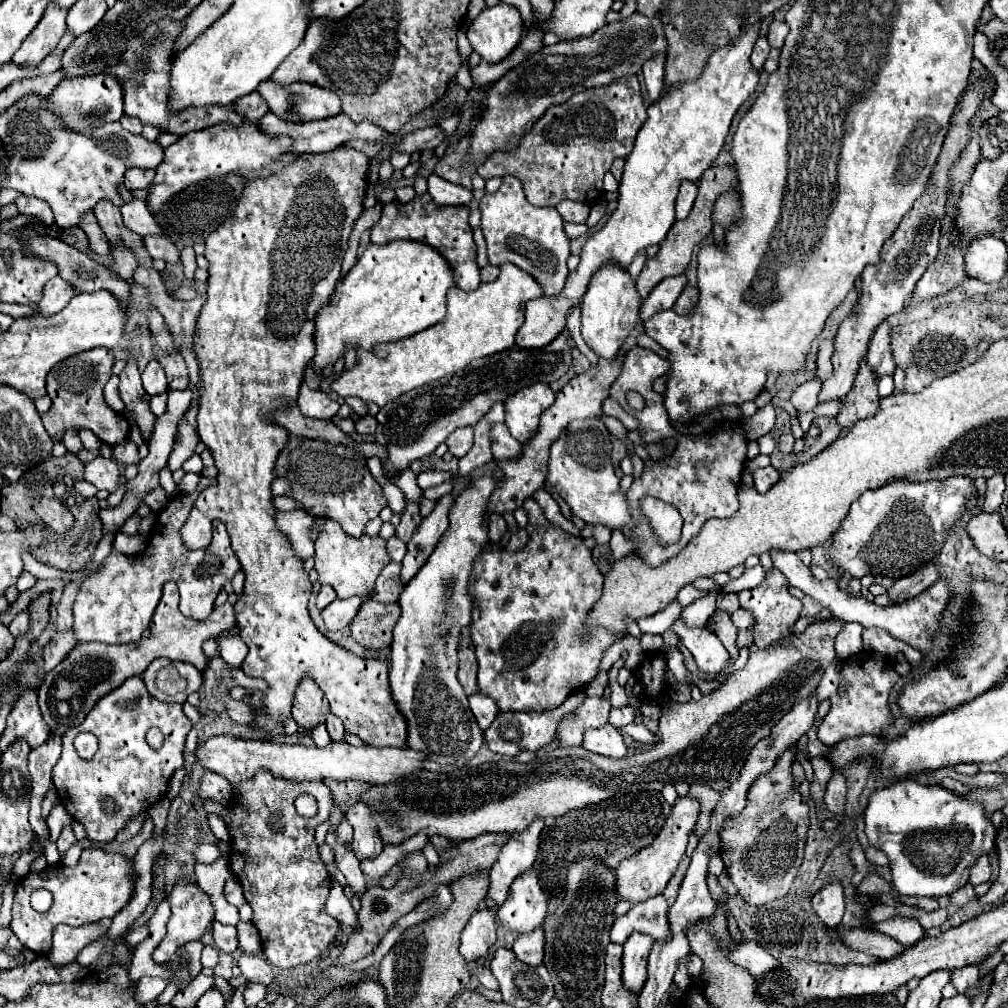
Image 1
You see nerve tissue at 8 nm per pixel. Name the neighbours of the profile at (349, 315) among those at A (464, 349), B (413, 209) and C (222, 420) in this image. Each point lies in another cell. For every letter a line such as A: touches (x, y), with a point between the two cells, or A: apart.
A: touches (414, 333)
B: touches (427, 245)
C: touches (315, 316)

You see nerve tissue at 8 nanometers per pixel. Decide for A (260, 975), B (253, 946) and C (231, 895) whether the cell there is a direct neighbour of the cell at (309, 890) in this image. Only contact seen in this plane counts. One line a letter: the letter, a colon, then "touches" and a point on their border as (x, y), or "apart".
A: touches (267, 960)
B: touches (259, 936)
C: touches (241, 887)

